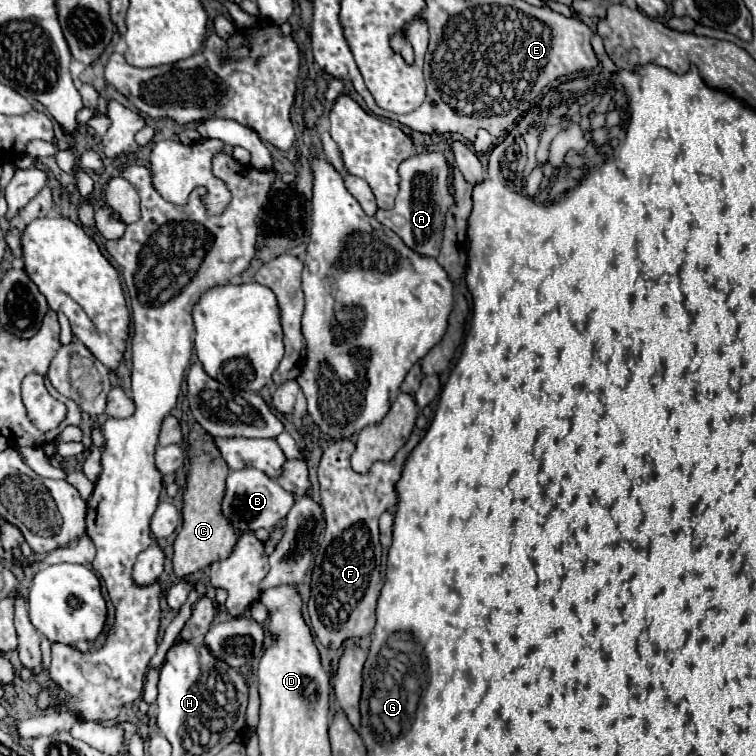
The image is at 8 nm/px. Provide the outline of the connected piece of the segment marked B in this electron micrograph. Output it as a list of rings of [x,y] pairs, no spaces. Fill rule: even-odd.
[[[244,467],[228,473],[226,479],[226,493],[222,499],[222,515],[232,523],[234,529],[240,533],[250,533],[256,529],[274,529],[274,523],[278,519],[284,519],[294,503],[294,497],[282,489],[272,477],[266,473],[254,469],[254,467]]]

